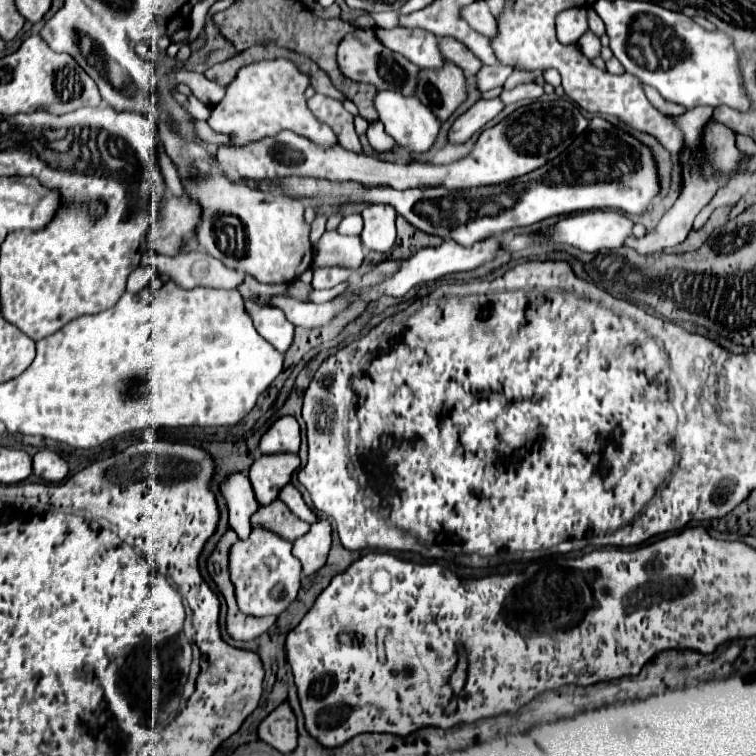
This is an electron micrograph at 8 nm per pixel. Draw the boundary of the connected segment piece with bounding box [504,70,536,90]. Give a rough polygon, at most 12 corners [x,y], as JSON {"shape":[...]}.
{"shape":[[514,70],[504,85],[511,90],[519,84],[532,82],[534,72]]}

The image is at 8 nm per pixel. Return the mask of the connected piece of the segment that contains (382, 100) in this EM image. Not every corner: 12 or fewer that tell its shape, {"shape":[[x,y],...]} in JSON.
{"shape":[[377,91],[373,105],[401,147],[431,149],[439,121],[417,97]]}

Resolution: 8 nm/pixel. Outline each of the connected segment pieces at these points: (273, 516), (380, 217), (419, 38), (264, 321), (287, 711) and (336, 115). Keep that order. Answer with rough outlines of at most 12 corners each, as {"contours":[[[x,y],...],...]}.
{"contours":[[[281,499],[261,505],[251,523],[295,541],[309,523],[295,517]],[[363,209],[365,249],[389,253],[395,243],[395,209]],[[375,27],[387,49],[421,69],[445,61],[437,37],[425,29]],[[245,303],[257,331],[281,353],[293,325],[281,309]],[[287,701],[261,721],[259,739],[281,753],[297,747],[297,719]],[[315,93],[307,107],[333,129],[339,145],[361,153],[353,115]]]}

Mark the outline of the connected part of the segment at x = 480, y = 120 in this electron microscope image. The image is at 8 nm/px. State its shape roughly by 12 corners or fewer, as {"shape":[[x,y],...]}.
{"shape":[[481,99],[459,115],[449,143],[465,143],[503,109],[495,99]]}

